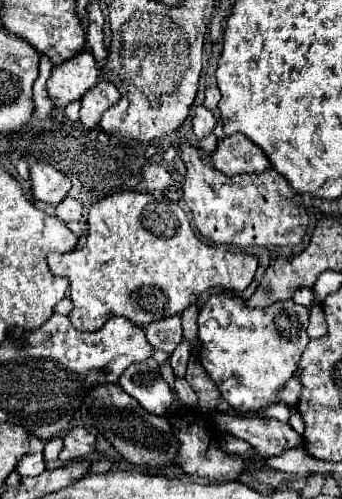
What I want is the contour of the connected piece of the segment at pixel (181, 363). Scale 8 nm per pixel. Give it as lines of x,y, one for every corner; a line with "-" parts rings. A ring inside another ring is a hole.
182,339
180,347
176,347
174,353
170,355
170,365
172,365
172,369
174,369
174,373
176,373
178,379
184,379
184,375
186,375
188,355
190,355
190,347
188,347
188,343

